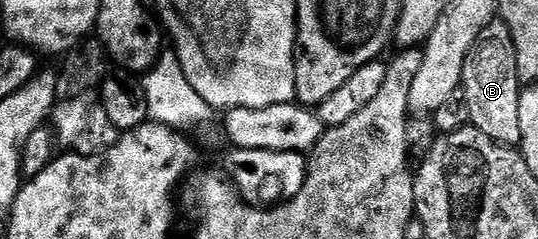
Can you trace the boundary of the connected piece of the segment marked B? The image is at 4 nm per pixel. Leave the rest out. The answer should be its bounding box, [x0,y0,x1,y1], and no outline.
[461,20,520,147]

